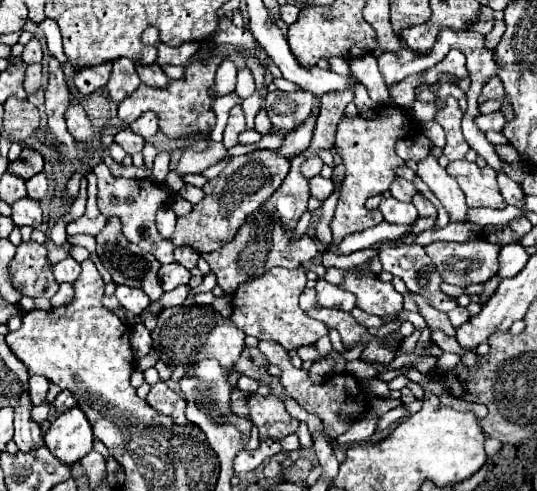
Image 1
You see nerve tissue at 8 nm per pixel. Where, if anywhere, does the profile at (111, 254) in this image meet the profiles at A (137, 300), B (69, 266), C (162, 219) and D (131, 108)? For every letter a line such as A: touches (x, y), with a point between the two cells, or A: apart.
A: touches (137, 288)
B: apart
C: apart
D: apart

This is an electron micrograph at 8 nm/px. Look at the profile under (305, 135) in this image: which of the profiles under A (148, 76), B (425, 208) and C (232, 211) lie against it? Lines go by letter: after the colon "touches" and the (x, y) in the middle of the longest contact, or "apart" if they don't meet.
A: apart
B: apart
C: touches (283, 156)

